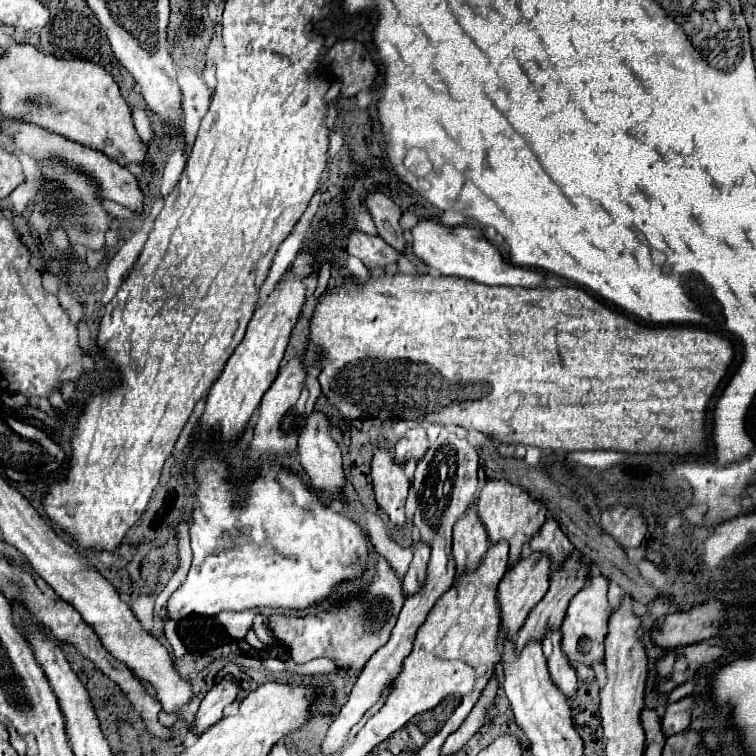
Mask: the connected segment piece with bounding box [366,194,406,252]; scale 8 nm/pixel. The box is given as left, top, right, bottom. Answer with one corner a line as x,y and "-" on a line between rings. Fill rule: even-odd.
370,194
366,198
368,210
372,214
372,220
376,222
376,228
380,232
380,236
398,252
406,250
406,238
404,238
404,230
400,228
400,216
402,210
384,194

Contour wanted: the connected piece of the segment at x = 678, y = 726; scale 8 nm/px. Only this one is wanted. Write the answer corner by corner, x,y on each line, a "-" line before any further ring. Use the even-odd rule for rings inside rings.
688,696
666,708
666,716
662,718
662,728
664,728
666,736
680,734
690,728
692,708
696,706
696,702
698,702
698,696

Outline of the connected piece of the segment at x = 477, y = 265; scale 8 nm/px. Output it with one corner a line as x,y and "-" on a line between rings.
422,220
414,230
412,230
414,242
414,254
422,258
430,268
440,270
444,276
458,276
466,278
478,284
488,284
488,286
524,286
524,288
538,288
544,284
546,276
536,270
528,270
522,266
514,266
502,258
498,248
490,244
482,230
470,228
470,226
442,226
432,220

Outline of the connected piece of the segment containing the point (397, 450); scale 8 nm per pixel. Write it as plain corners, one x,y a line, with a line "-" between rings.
416,426
412,430
408,430
394,446
394,456
400,464
404,464
410,458
420,460
424,456
424,452
428,450
428,434
424,430
424,426

